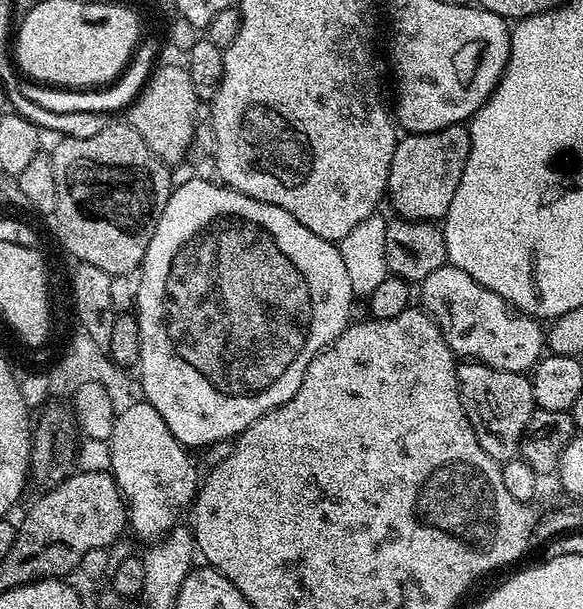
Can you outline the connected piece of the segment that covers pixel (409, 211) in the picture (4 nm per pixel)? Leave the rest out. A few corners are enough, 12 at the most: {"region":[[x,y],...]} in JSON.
{"region":[[465,124],[403,136],[395,214],[441,222],[469,158]]}

